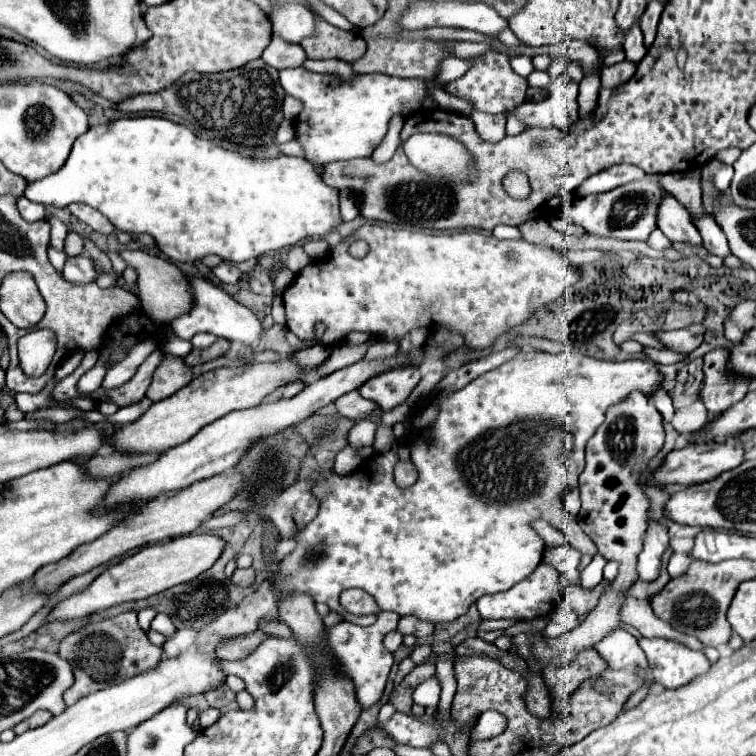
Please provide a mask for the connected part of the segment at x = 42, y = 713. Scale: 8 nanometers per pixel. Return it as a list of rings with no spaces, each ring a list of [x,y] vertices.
[[[38,710],[38,712],[36,712],[36,714],[32,714],[30,718],[22,720],[20,724],[16,724],[16,726],[14,726],[14,732],[16,732],[16,734],[22,734],[22,732],[26,732],[28,728],[38,728],[38,726],[44,726],[50,718],[52,718],[52,714],[50,714],[48,710]]]

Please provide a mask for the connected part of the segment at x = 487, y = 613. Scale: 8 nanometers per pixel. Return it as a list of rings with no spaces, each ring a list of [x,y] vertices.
[[[540,564],[528,578],[524,578],[522,582],[518,582],[510,590],[482,596],[476,602],[476,606],[480,610],[480,616],[482,618],[492,618],[492,620],[506,618],[506,620],[516,620],[516,622],[534,620],[534,618],[546,616],[546,614],[550,614],[562,602],[562,592],[558,588],[560,586],[558,578],[560,578],[560,574],[556,572],[556,568],[550,568],[548,564]]]

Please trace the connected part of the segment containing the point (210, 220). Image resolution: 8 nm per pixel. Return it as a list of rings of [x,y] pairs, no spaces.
[[[144,116],[144,118],[120,118],[120,120],[114,120],[114,122],[106,124],[106,126],[92,126],[84,136],[76,138],[76,142],[74,142],[74,146],[72,146],[72,152],[70,152],[70,156],[68,156],[68,160],[66,160],[66,164],[64,164],[58,172],[50,174],[50,176],[46,176],[46,178],[42,178],[42,180],[38,180],[38,182],[28,184],[26,190],[24,190],[24,196],[26,196],[28,200],[32,200],[32,202],[40,202],[40,204],[44,204],[44,206],[56,206],[56,208],[66,208],[66,206],[70,206],[72,202],[84,202],[84,204],[96,208],[98,212],[102,212],[102,214],[104,214],[118,230],[122,230],[122,232],[132,230],[132,232],[128,232],[128,234],[142,234],[142,232],[144,232],[144,234],[150,234],[150,236],[156,240],[158,248],[160,248],[170,260],[174,260],[174,262],[196,262],[196,260],[204,258],[206,254],[218,254],[218,256],[222,256],[222,260],[226,260],[226,262],[244,262],[244,260],[250,260],[250,258],[258,258],[258,256],[262,256],[262,254],[266,254],[266,252],[274,252],[274,250],[280,250],[280,248],[286,248],[286,246],[294,246],[294,244],[298,244],[298,242],[302,242],[302,240],[306,240],[306,238],[312,238],[312,236],[324,236],[324,234],[328,234],[330,230],[334,230],[334,228],[340,224],[338,190],[326,186],[326,184],[320,180],[318,168],[316,168],[314,164],[310,164],[308,160],[304,160],[304,158],[294,158],[294,156],[278,156],[278,158],[274,158],[274,160],[246,158],[246,156],[240,156],[240,154],[236,154],[236,152],[232,152],[232,150],[224,150],[224,148],[220,148],[220,146],[216,146],[216,144],[212,144],[212,142],[208,142],[208,140],[202,140],[202,138],[194,136],[194,134],[192,134],[186,126],[182,126],[182,124],[176,124],[176,122],[170,122],[170,120],[164,120],[164,118],[150,118],[150,116]]]

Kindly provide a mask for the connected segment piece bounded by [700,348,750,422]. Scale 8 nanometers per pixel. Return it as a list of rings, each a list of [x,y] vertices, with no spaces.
[[[726,348],[704,354],[704,386],[700,396],[708,410],[708,422],[720,416],[734,402],[742,400],[750,390],[750,378],[724,374],[726,358],[728,358]]]

